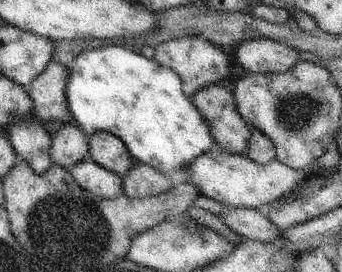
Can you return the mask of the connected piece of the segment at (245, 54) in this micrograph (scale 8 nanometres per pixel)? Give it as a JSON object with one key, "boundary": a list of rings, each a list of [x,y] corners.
{"boundary":[[[271,39],[247,41],[233,48],[234,59],[251,73],[284,73],[298,60],[298,52]]]}

